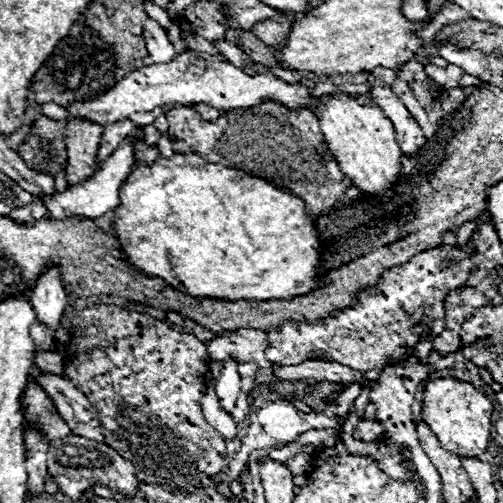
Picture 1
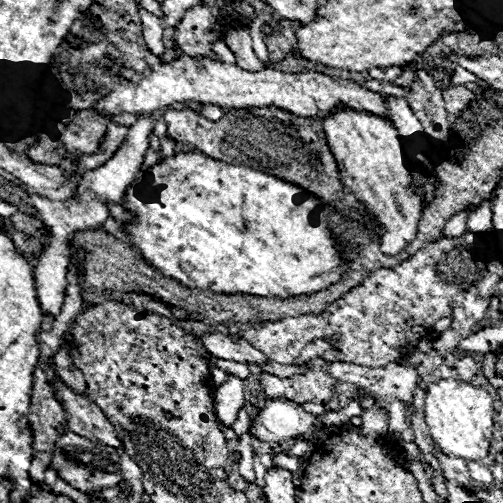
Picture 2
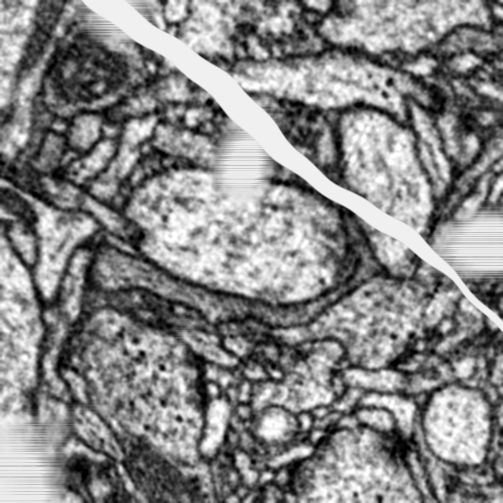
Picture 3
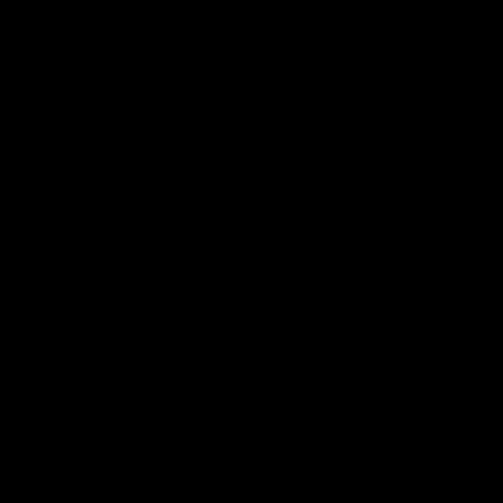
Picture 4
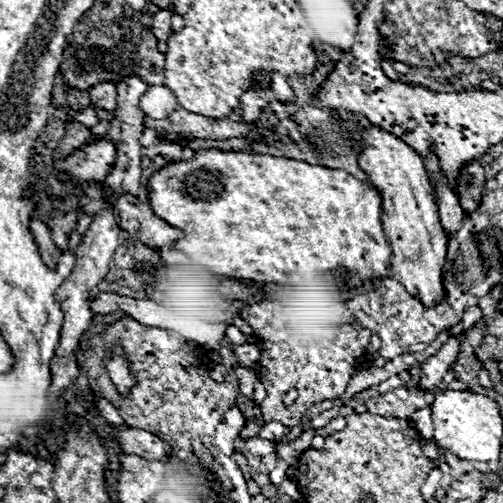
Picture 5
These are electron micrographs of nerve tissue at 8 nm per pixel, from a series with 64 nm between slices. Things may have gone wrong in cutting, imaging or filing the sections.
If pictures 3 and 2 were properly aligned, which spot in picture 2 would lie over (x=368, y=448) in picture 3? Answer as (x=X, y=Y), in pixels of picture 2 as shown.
(x=372, y=443)

